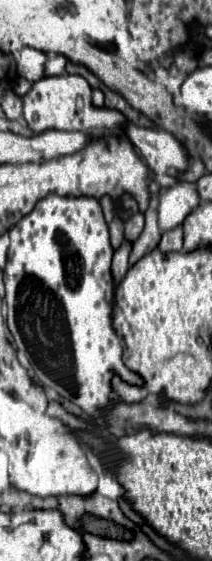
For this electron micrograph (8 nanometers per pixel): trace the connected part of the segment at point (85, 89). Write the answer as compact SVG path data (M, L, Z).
M62 74L62 76L50 76L34 82L32 90L24 96L24 120L32 132L40 134L40 132L46 132L48 128L110 132L112 128L116 128L116 124L120 124L120 120L126 120L126 118L116 110L94 108L90 84L82 76Z

